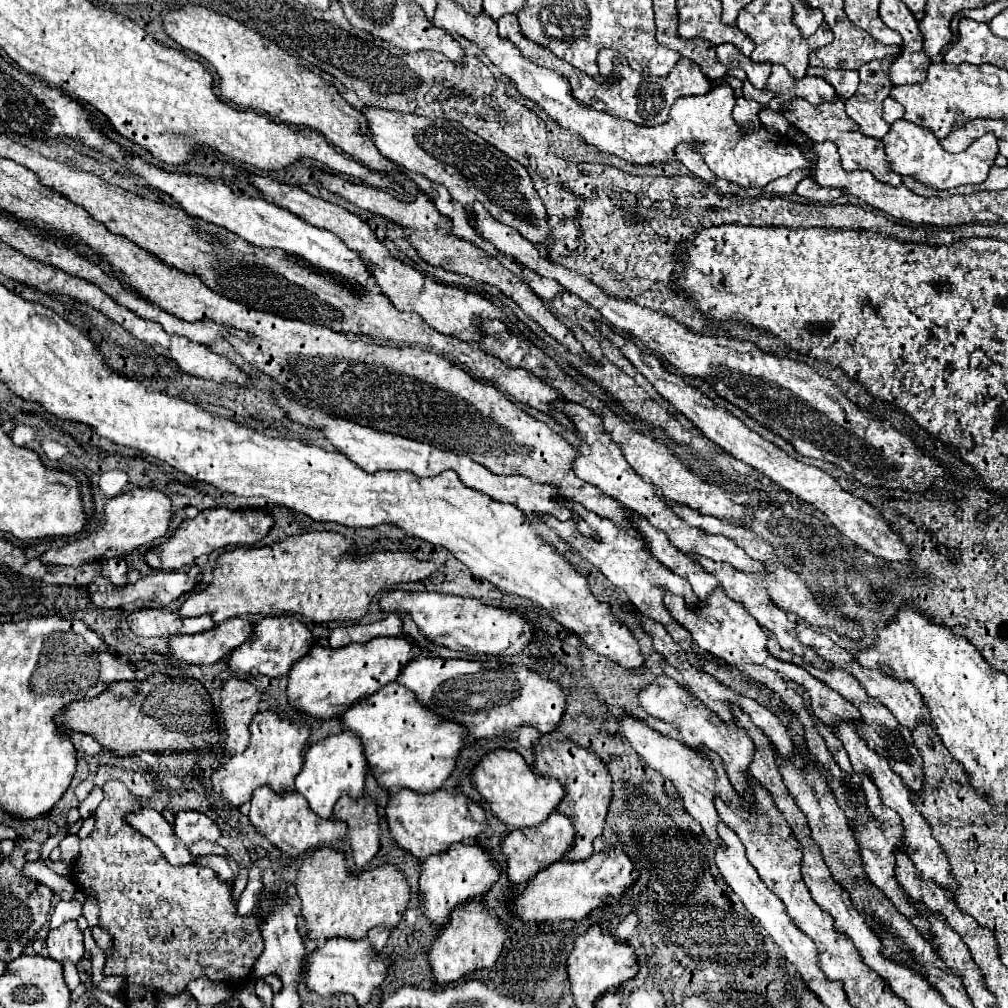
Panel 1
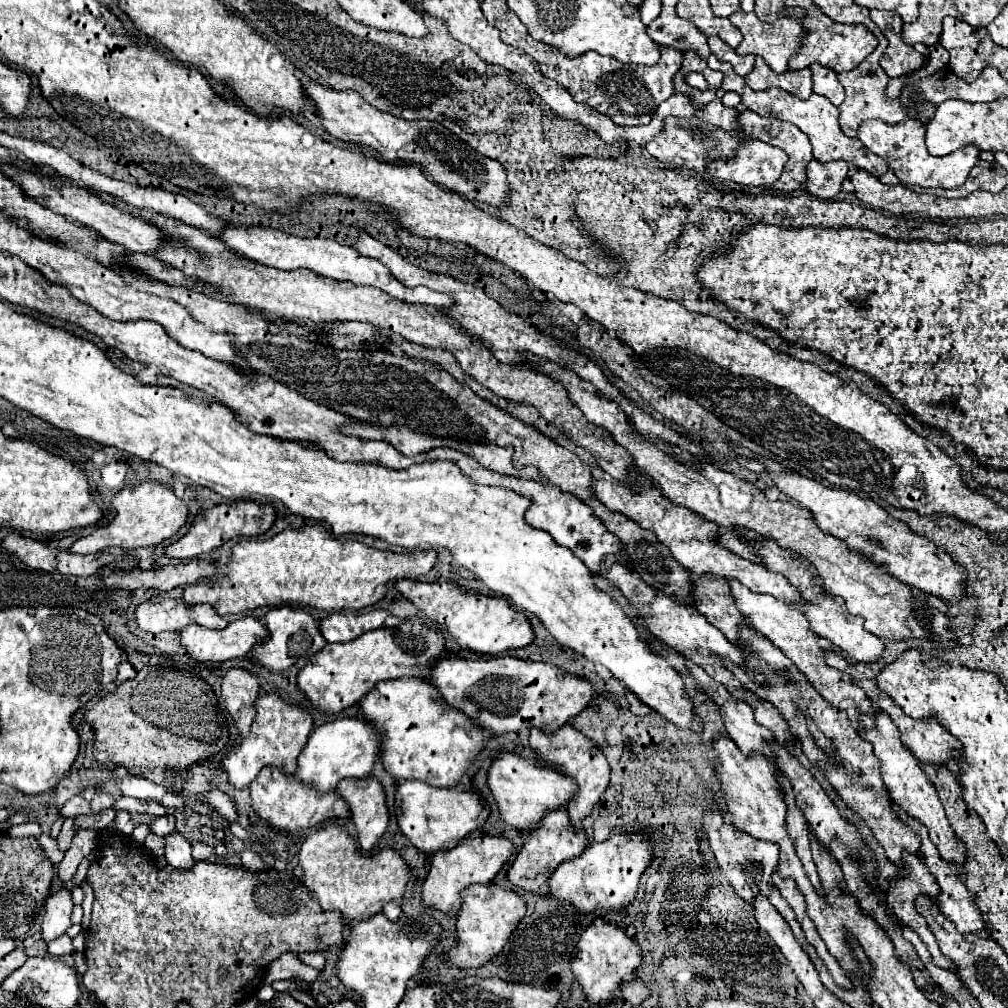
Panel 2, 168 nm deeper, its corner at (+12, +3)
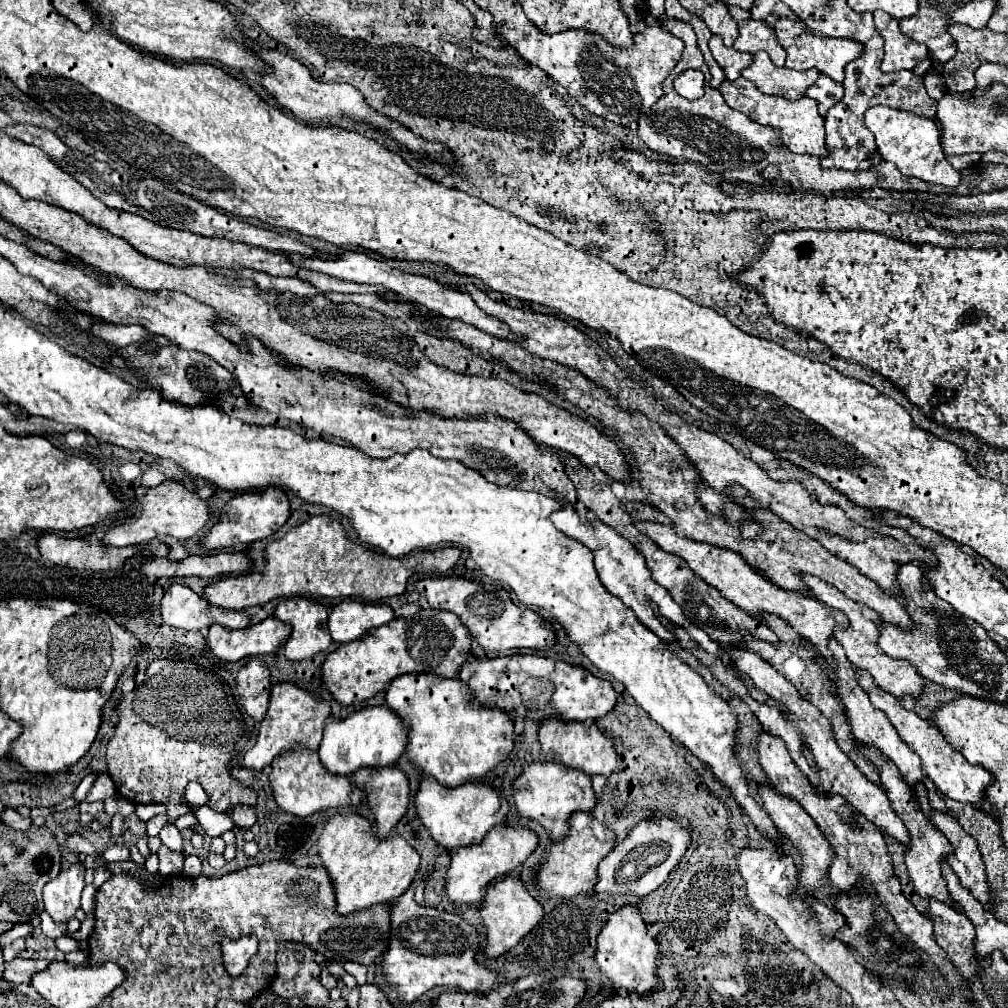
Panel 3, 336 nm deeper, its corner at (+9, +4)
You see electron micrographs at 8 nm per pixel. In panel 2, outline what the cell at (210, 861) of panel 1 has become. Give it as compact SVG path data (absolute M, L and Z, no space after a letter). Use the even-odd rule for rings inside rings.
M176 833L176 835L168 835L166 837L166 853L164 853L166 861L182 871L188 871L190 867L194 867L194 857L192 857L192 849L188 847L188 841Z

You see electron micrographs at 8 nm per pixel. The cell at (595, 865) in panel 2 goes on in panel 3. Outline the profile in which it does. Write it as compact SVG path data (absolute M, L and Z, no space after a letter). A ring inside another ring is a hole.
M643 820L639 822L625 840L621 840L609 856L599 864L599 882L593 888L595 894L637 894L647 896L657 890L669 876L669 872L685 856L691 842L691 826L683 826L675 820Z

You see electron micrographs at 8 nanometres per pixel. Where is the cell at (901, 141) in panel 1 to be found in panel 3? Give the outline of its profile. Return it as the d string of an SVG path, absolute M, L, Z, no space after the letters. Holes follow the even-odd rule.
M873 106L865 114L865 124L875 134L877 152L881 154L881 158L893 162L903 176L915 176L919 180L947 188L955 188L959 184L959 172L945 160L939 146L939 130L933 120L887 106Z

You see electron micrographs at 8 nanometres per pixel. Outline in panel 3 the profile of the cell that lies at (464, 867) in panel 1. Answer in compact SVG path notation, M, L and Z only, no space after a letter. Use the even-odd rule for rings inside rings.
M499 826L493 828L481 844L457 848L453 852L453 860L447 872L447 894L453 902L463 904L481 904L487 886L509 872L513 872L519 864L523 864L537 848L539 836L529 828L511 828L511 826Z

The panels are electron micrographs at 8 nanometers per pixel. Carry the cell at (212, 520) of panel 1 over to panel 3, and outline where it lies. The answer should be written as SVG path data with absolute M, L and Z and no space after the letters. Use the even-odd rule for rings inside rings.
M270 487L262 492L244 492L232 498L223 508L219 522L203 536L203 546L217 548L233 548L237 544L251 544L275 534L291 516L291 506L287 494L283 490Z

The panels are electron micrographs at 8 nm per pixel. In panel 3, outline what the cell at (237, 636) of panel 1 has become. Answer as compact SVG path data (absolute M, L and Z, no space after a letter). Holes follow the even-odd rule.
M271 616L259 624L251 624L243 630L229 630L223 626L211 626L207 634L209 650L225 662L237 662L247 656L273 654L285 646L291 626Z

